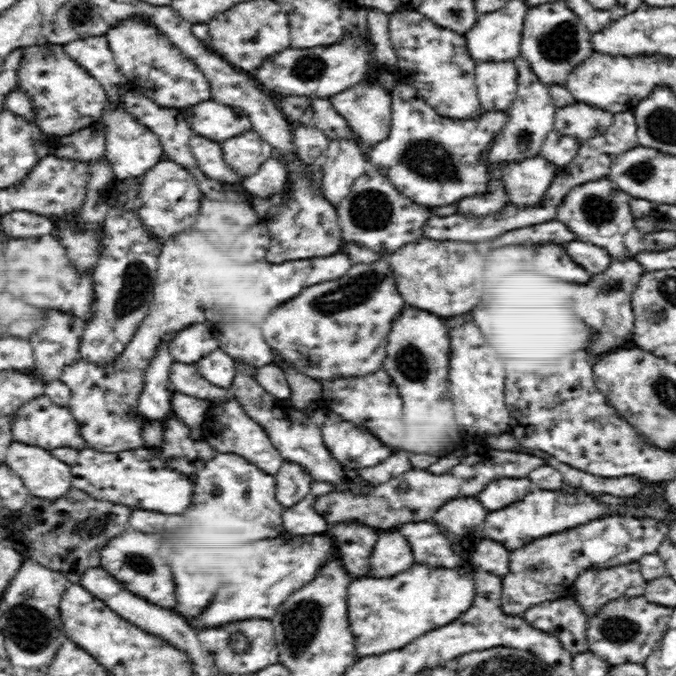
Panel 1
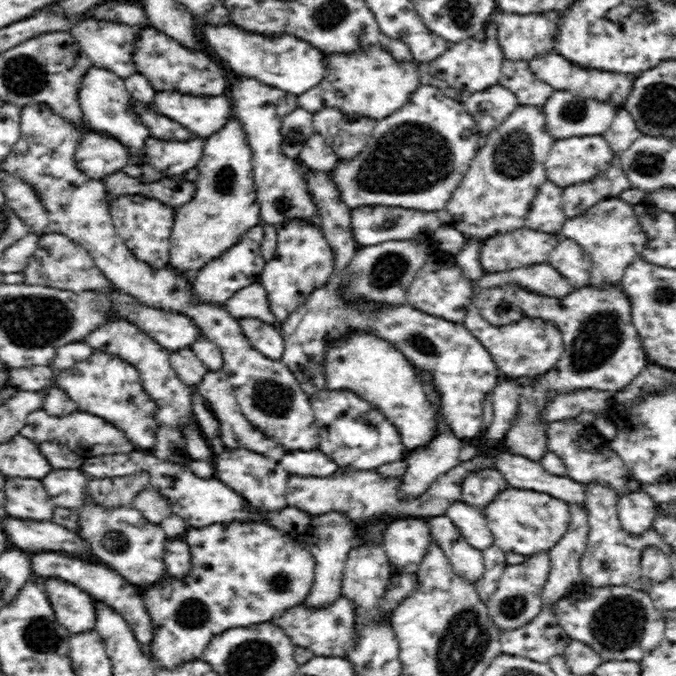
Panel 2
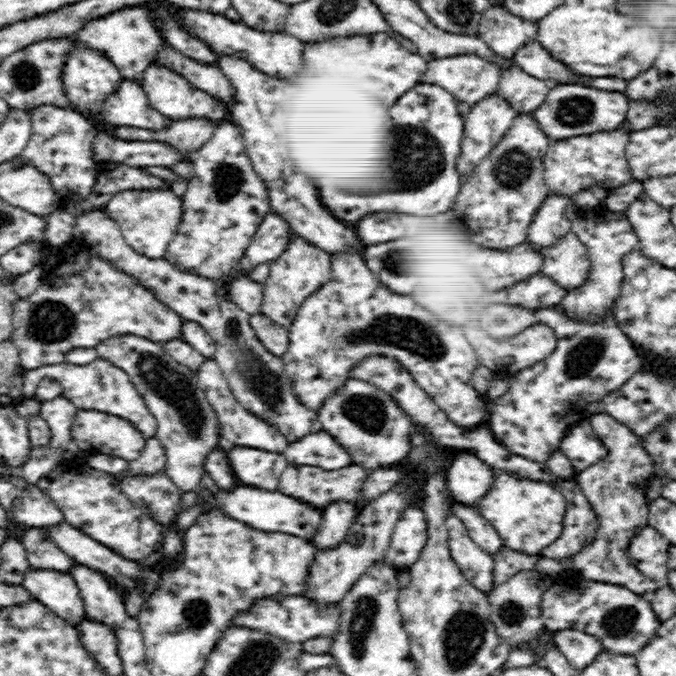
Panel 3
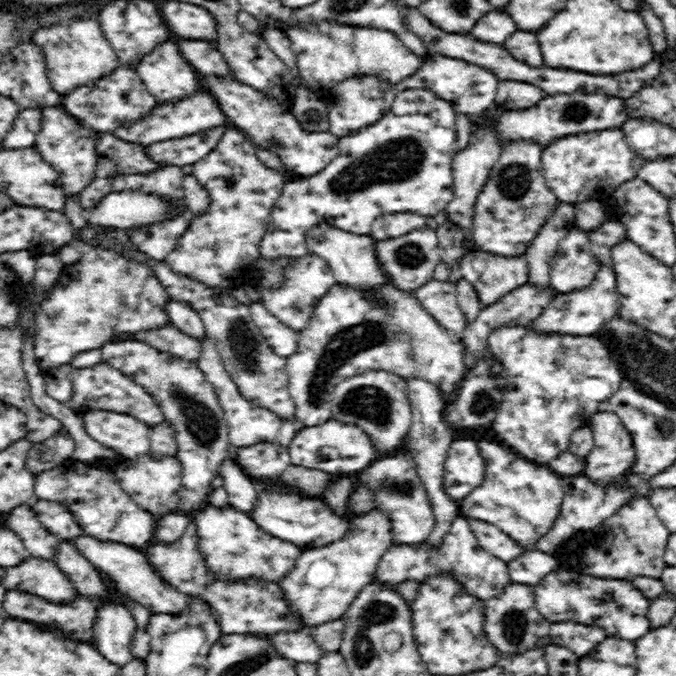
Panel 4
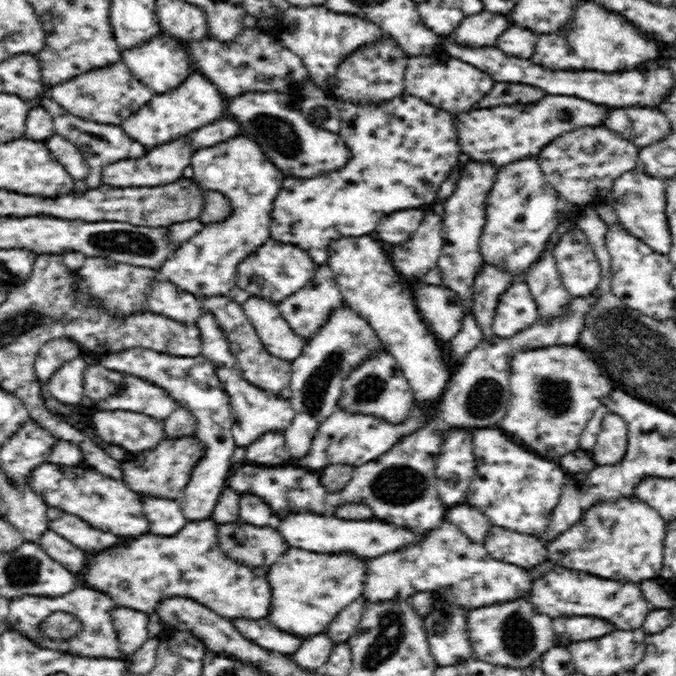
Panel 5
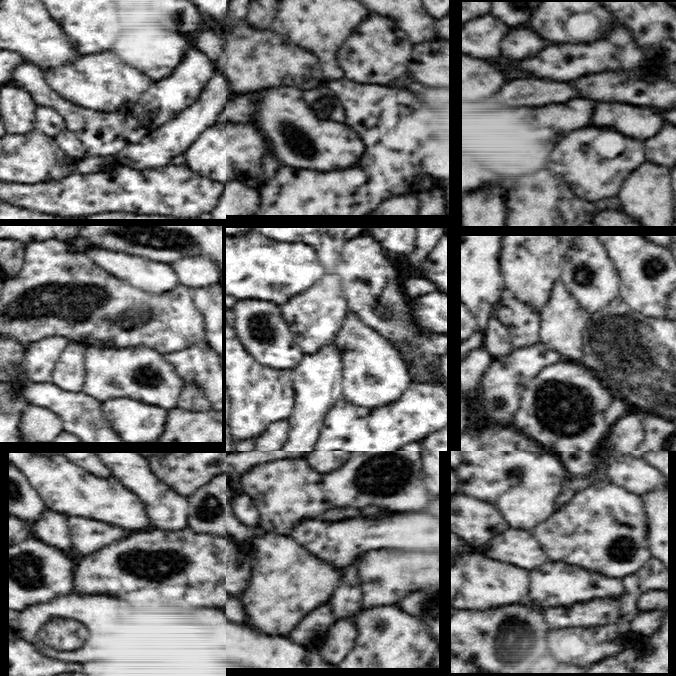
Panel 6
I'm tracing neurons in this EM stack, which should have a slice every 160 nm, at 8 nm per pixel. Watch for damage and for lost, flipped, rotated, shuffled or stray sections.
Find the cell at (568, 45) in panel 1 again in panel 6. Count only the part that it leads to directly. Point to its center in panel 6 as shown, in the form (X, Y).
(481, 38)

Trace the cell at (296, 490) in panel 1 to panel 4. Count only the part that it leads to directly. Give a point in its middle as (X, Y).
(311, 448)

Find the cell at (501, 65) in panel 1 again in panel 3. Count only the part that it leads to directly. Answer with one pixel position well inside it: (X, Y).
(489, 120)

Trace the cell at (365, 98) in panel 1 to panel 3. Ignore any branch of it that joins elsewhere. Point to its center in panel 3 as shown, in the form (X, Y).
(376, 66)

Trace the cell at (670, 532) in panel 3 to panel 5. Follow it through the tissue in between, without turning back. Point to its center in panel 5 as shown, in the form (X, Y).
(666, 495)

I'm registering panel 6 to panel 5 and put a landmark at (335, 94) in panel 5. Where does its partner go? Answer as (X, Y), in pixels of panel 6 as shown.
(333, 83)

